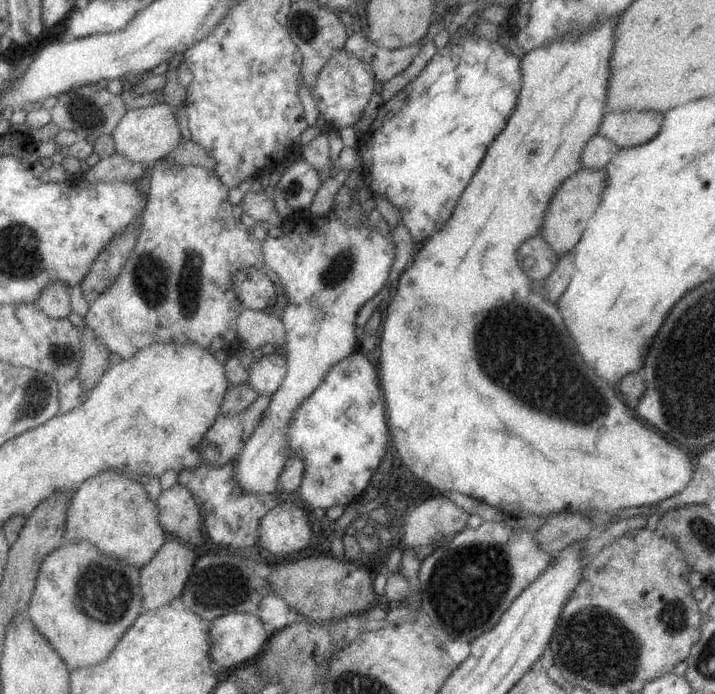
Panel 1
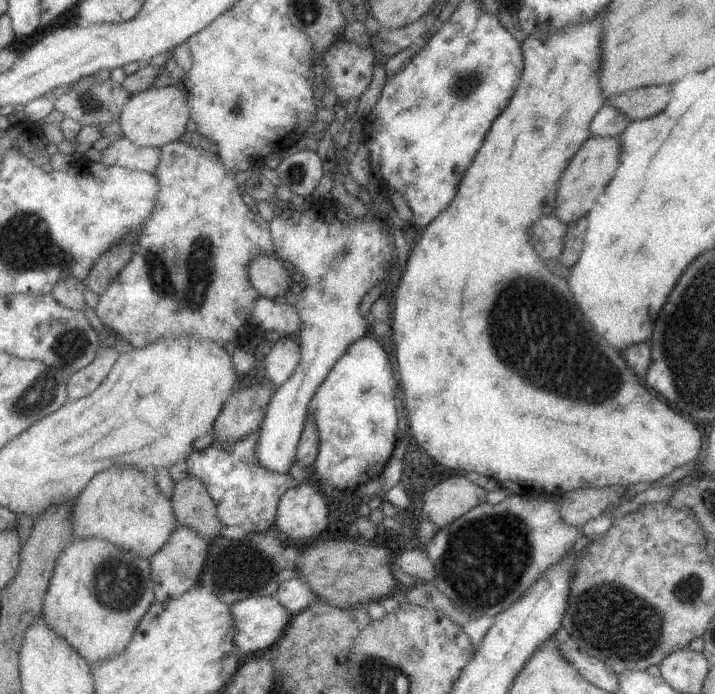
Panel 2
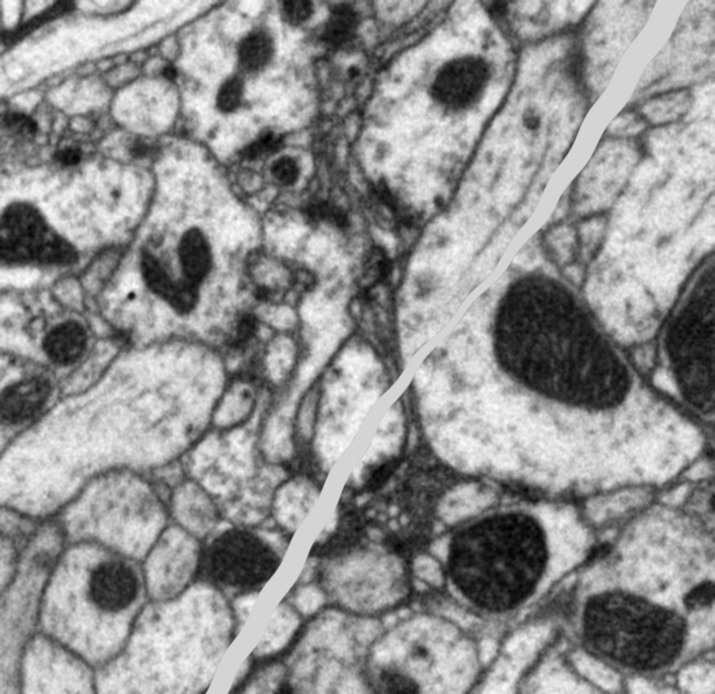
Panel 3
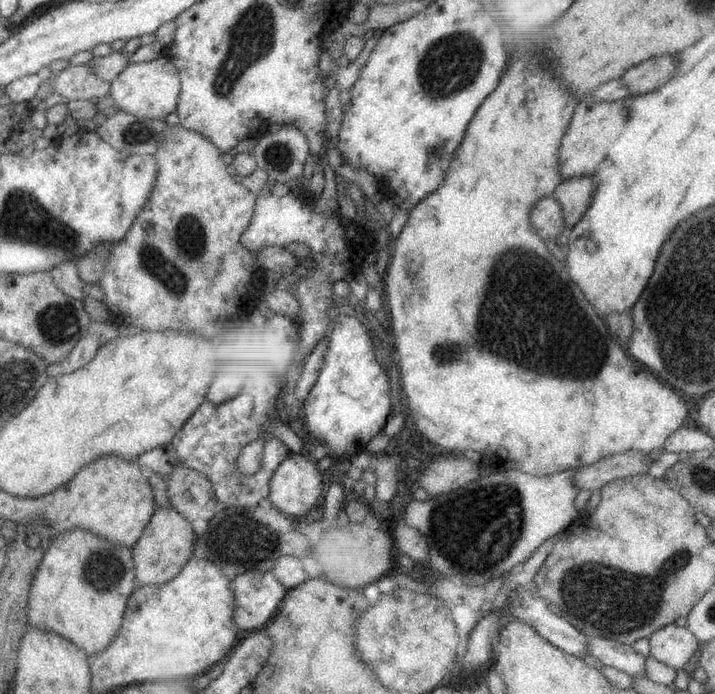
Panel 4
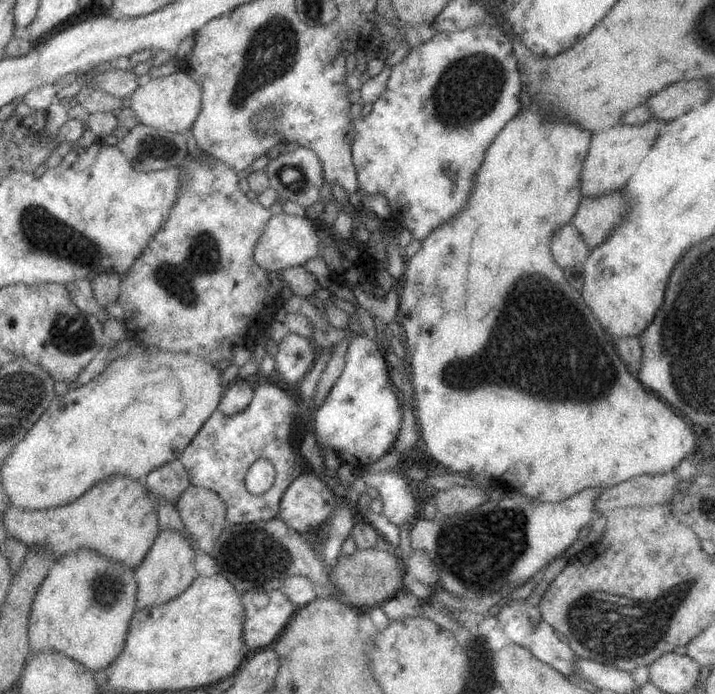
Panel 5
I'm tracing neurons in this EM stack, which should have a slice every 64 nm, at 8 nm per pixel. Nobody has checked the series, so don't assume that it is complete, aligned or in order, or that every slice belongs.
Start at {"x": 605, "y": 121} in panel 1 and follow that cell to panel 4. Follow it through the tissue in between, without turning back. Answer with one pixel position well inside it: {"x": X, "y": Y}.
{"x": 644, "y": 79}

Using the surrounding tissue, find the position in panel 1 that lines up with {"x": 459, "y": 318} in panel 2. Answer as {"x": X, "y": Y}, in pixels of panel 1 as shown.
{"x": 452, "y": 339}

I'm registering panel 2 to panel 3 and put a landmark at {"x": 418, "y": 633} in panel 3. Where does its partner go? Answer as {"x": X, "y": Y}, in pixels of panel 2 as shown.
{"x": 409, "y": 627}

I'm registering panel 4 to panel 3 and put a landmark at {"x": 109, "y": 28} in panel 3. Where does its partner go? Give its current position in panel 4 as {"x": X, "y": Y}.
{"x": 107, "y": 14}

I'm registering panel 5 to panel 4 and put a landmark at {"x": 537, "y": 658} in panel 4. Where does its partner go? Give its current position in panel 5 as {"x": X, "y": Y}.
{"x": 539, "y": 683}

